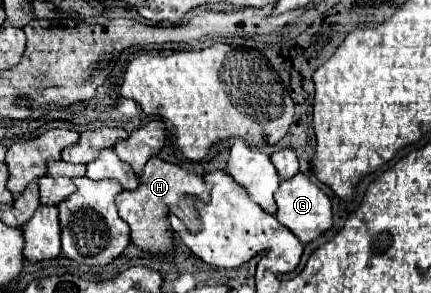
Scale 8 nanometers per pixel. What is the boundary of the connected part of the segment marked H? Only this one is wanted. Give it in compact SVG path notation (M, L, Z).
M150 158L144 166L142 174L138 176L138 188L132 192L122 190L120 196L116 196L116 204L120 210L122 220L128 222L132 230L132 242L140 246L146 252L168 252L174 244L170 238L170 222L168 212L178 205L178 202L192 202L190 194L198 196L200 200L208 202L210 188L202 182L202 178L194 172L186 172L174 164L162 162L160 158Z

